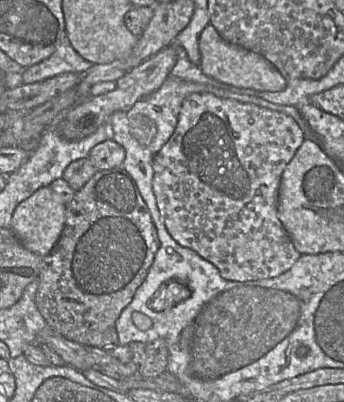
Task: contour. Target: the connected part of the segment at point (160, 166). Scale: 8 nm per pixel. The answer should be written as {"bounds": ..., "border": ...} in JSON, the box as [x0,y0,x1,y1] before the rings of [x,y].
{"bounds":[153,92,305,282],"border":[[[209,92],[190,94],[181,105],[174,132],[153,159],[153,192],[162,220],[171,237],[181,246],[193,250],[203,259],[216,266],[221,276],[229,281],[247,282],[273,278],[288,271],[301,254],[295,249],[278,218],[277,200],[282,173],[304,140],[305,136],[301,127],[292,117],[284,113],[252,103],[221,98]]]}

